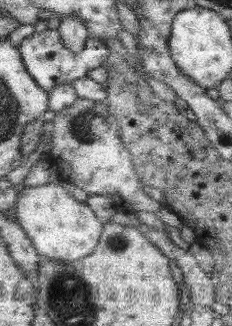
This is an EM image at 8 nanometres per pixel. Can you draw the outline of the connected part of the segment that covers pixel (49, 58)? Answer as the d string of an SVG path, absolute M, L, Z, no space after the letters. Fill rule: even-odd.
M58 28L33 33L21 42L18 49L23 54L23 61L28 72L32 74L32 77L35 77L38 85L46 92L52 91L56 85L62 85L62 83L72 84L76 80L88 76L88 72L92 69L104 66L111 55L106 43L94 37L88 39L87 45L82 52L75 53L75 51L71 51L66 46L66 42L64 42Z

